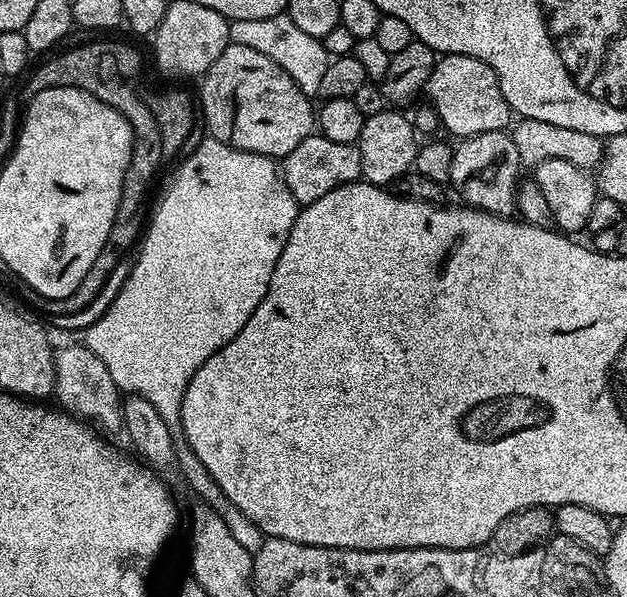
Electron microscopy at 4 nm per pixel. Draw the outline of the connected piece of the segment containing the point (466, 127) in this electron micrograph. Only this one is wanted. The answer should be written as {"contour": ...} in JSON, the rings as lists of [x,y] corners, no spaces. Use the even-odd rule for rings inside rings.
{"contour":[[[455,53],[439,56],[424,93],[434,100],[443,127],[455,139],[476,137],[481,132],[500,132],[511,124],[512,110],[504,99],[504,91],[500,91],[496,71],[488,63],[480,63],[480,59]]]}

